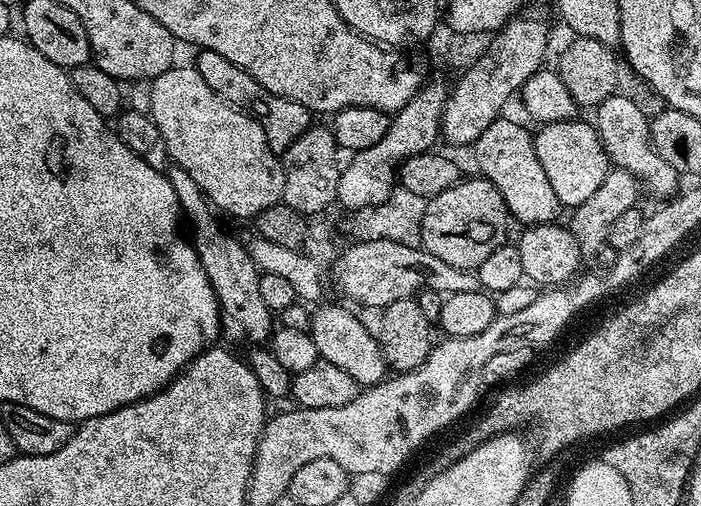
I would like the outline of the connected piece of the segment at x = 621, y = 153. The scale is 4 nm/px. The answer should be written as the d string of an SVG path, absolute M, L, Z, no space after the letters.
M617 94L606 98L606 102L602 102L594 109L594 116L596 116L594 127L600 135L604 152L615 167L629 172L647 195L649 192L652 196L668 198L677 191L678 173L670 162L666 162L666 158L656 153L648 129L649 115L645 115L630 97Z

